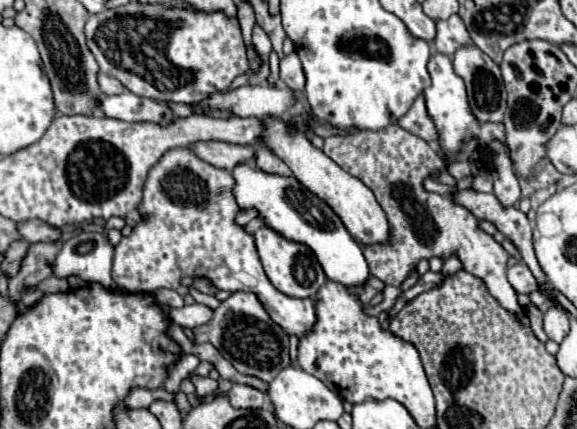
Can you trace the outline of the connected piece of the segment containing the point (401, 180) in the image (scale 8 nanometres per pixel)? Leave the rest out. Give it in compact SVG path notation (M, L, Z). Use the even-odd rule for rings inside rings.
M390 124L390 128L378 132L356 132L346 140L324 140L322 152L330 156L342 170L358 176L368 188L372 188L388 218L388 242L368 244L362 248L370 274L380 278L384 284L400 288L400 284L410 276L412 270L416 270L416 264L422 258L450 258L452 254L458 254L464 270L480 278L502 308L506 308L518 320L524 316L524 308L518 304L518 294L506 278L506 250L490 234L478 228L478 220L474 220L466 208L458 208L458 204L450 204L446 196L432 194L422 188L424 178L436 170L442 170L444 166L428 142L406 132L398 124Z

